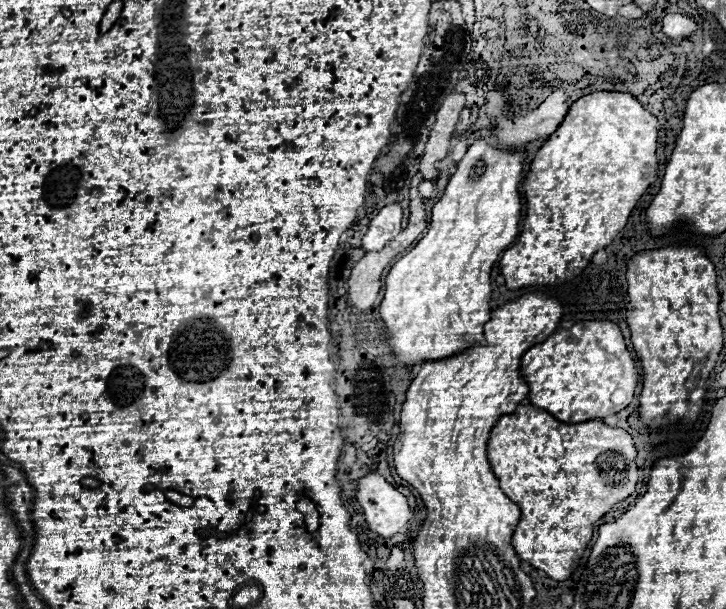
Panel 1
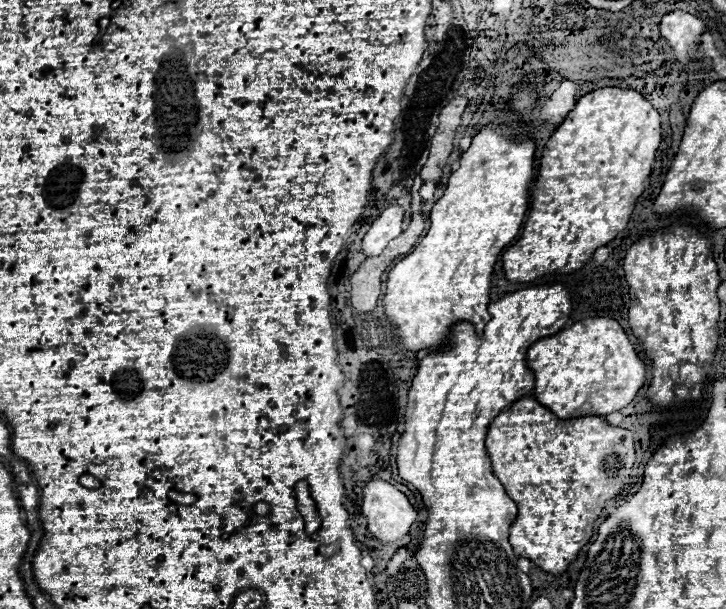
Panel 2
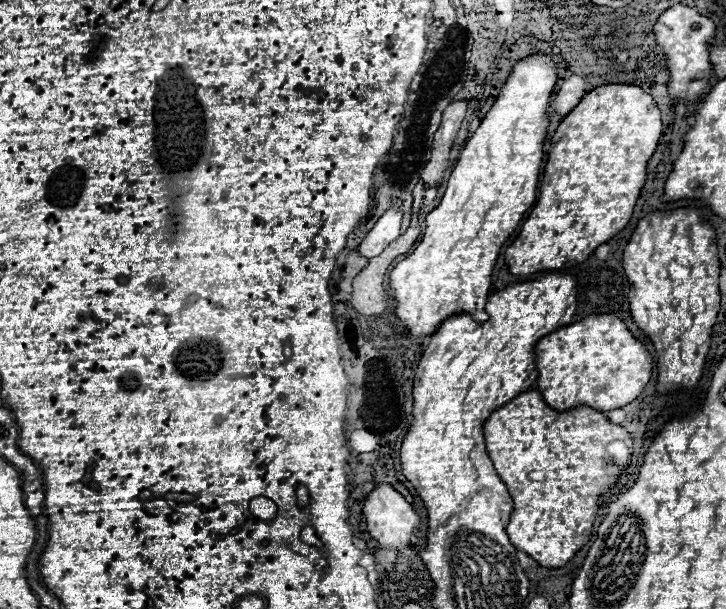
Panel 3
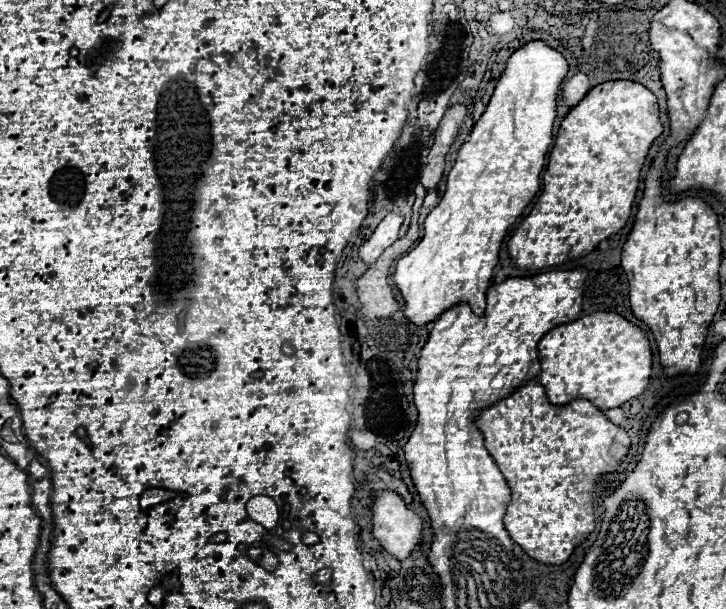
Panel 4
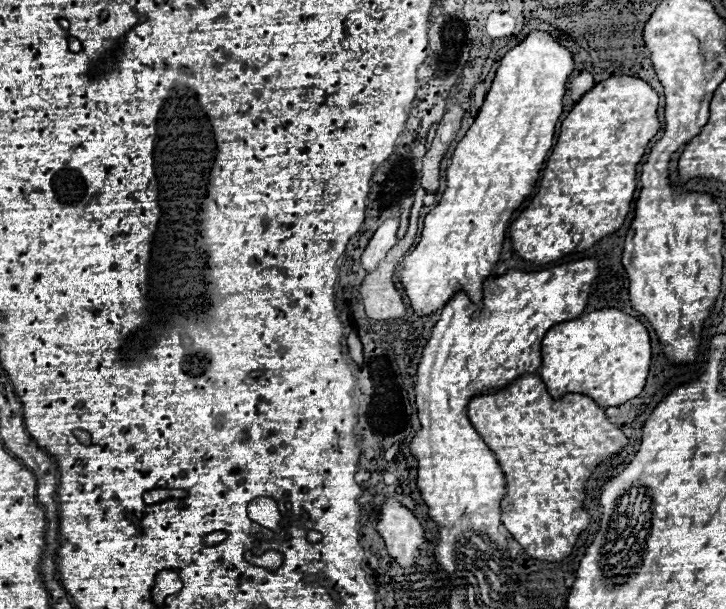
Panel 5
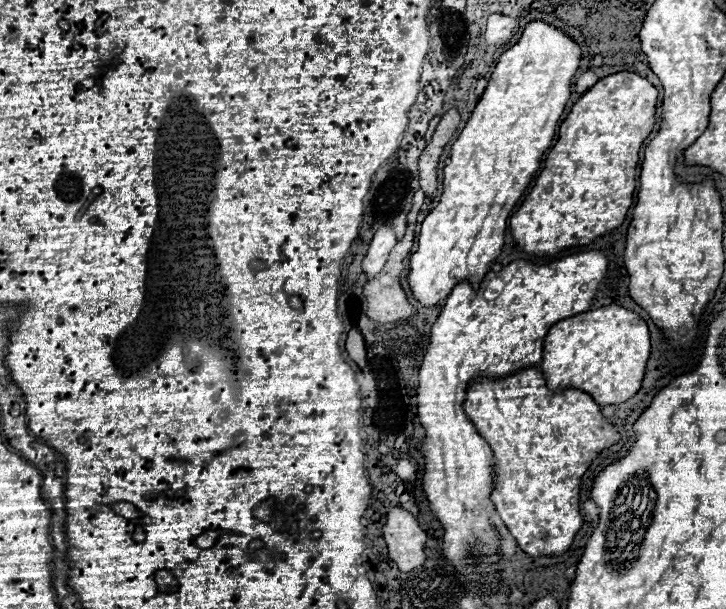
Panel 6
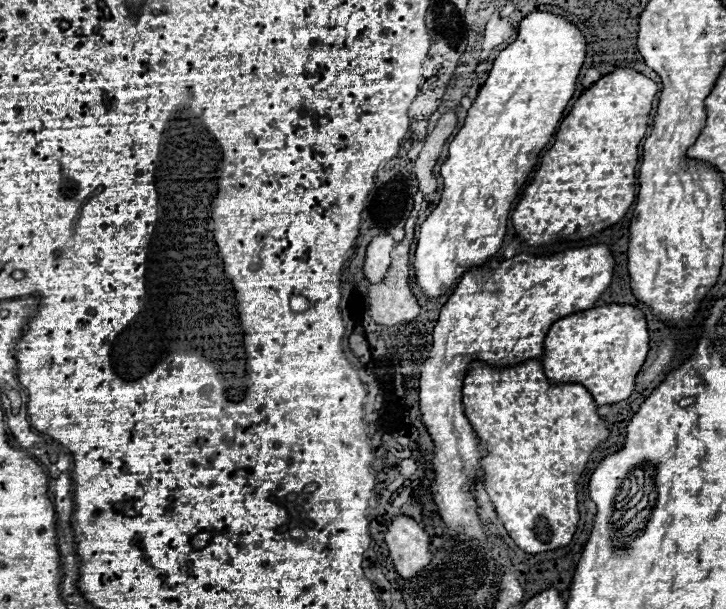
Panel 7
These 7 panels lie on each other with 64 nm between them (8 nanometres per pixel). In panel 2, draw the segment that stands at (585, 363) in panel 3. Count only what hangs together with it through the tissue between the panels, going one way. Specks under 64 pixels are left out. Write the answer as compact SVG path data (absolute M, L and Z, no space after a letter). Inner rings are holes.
M590 318L580 320L572 328L560 330L556 336L536 342L526 356L528 368L534 372L534 398L554 412L558 418L578 418L578 416L606 416L610 412L628 406L642 384L646 382L646 364L640 360L634 344L624 334L622 326L610 318Z

